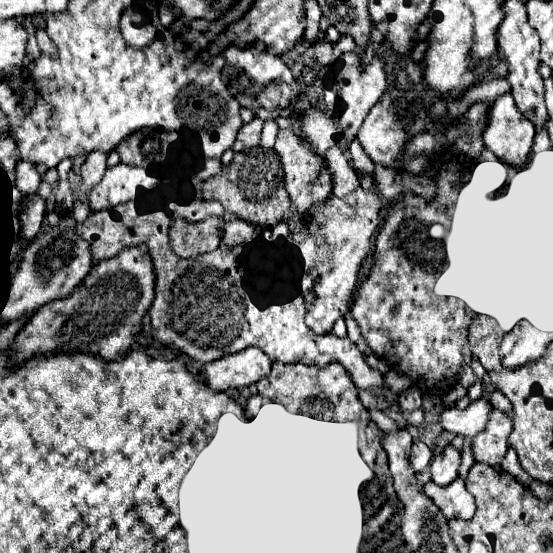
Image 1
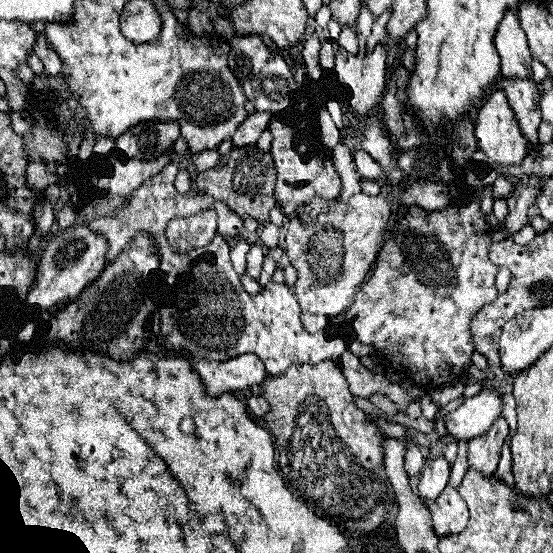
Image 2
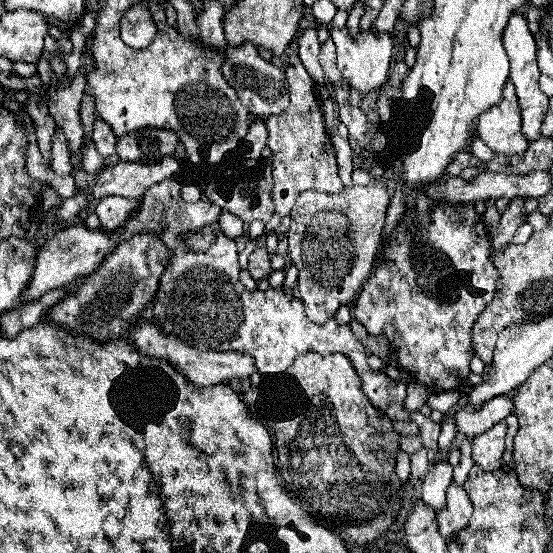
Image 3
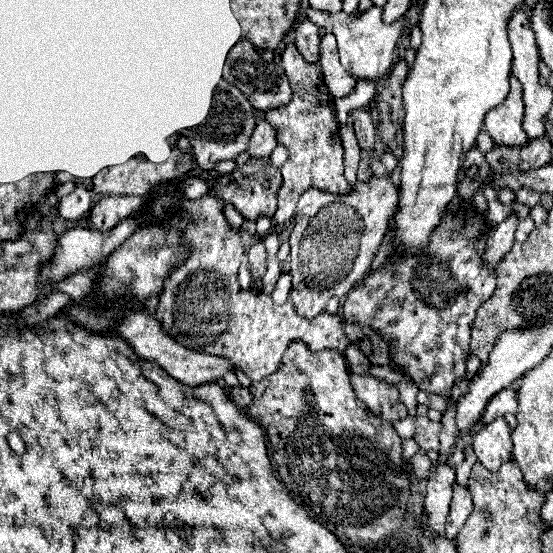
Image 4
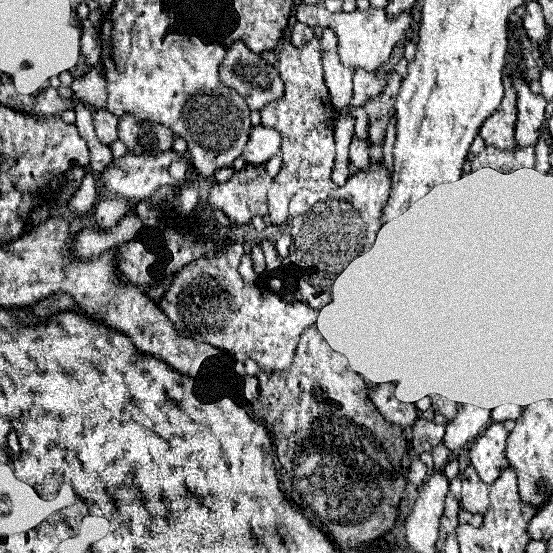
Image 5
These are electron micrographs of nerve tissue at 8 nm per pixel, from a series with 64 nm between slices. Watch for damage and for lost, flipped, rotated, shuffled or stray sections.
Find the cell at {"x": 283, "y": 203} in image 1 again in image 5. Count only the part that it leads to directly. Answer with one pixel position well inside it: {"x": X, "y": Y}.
{"x": 246, "y": 195}

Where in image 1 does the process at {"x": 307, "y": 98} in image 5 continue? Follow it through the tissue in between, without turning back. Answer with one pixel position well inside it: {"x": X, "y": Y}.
{"x": 308, "y": 182}

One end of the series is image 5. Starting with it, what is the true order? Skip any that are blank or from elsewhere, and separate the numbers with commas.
5, 4, 3, 2, 1

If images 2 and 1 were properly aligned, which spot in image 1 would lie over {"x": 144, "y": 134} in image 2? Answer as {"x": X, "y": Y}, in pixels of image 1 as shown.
{"x": 145, "y": 141}

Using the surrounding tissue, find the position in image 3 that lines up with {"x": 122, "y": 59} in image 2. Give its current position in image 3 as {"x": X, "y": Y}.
{"x": 121, "y": 62}

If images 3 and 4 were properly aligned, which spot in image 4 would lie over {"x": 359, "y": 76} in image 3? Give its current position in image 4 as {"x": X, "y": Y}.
{"x": 362, "y": 72}

